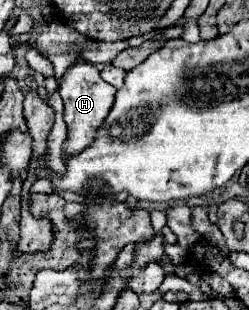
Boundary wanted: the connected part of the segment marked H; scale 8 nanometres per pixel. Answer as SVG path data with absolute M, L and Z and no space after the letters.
M76 63L64 73L64 79L60 85L60 95L64 99L64 121L68 127L68 137L62 145L62 155L64 157L78 155L80 151L84 151L84 147L90 147L94 143L100 123L104 123L104 119L108 117L108 111L112 109L116 87L108 85L100 77L100 71L94 65Z

